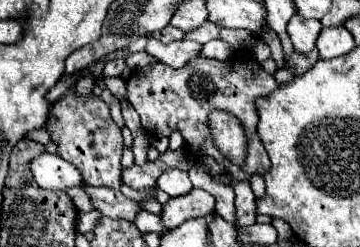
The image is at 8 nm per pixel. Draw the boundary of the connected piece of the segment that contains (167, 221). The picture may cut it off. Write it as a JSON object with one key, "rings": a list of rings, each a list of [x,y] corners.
{"rings":[[[192,189],[186,195],[180,197],[170,197],[170,201],[164,205],[162,211],[162,221],[168,229],[176,229],[184,221],[192,217],[206,217],[214,213],[216,199],[204,189]]]}

